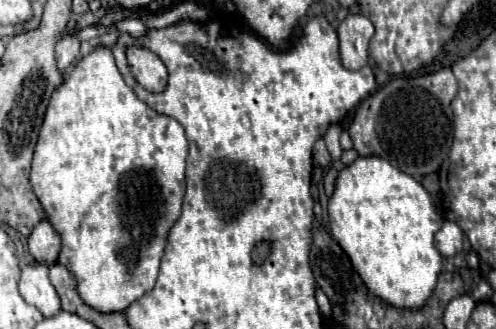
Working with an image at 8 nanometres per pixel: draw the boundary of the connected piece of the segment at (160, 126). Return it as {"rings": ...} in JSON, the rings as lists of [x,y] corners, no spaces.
{"rings":[[[96,47],[86,57],[82,57],[76,63],[76,67],[72,69],[72,73],[68,75],[68,79],[54,91],[50,105],[46,109],[46,115],[44,115],[44,123],[42,123],[42,129],[38,135],[36,149],[34,149],[30,183],[46,211],[48,221],[62,237],[62,251],[60,251],[58,261],[62,265],[70,267],[70,271],[76,275],[80,297],[84,299],[84,303],[88,303],[96,311],[100,311],[100,313],[124,311],[130,307],[130,303],[134,303],[136,299],[140,299],[144,293],[148,293],[154,287],[156,277],[158,277],[160,259],[162,259],[164,245],[166,245],[166,235],[172,229],[172,225],[176,223],[176,219],[180,217],[180,207],[182,207],[182,197],[184,197],[184,187],[186,187],[186,183],[184,183],[186,155],[188,155],[188,141],[186,141],[186,133],[184,133],[182,125],[168,115],[152,111],[146,103],[142,103],[134,95],[134,91],[124,83],[124,77],[120,75],[120,71],[116,67],[110,47]]]}

